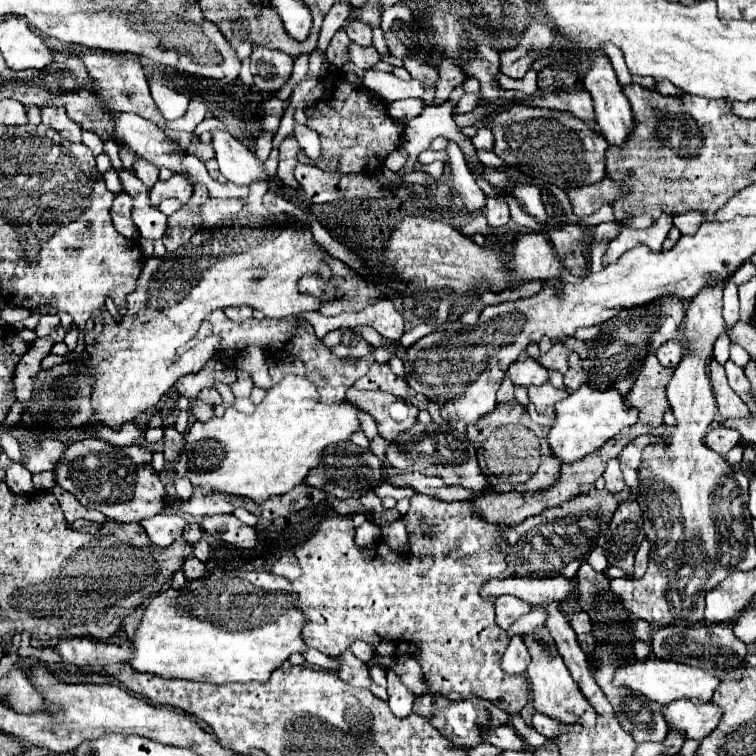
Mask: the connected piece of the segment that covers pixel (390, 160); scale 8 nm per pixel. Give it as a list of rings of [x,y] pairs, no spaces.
[[[397,148],[397,150],[393,150],[393,152],[387,156],[387,160],[385,160],[385,166],[387,166],[389,170],[397,172],[397,170],[401,170],[401,166],[403,166],[403,160],[407,160],[407,152],[405,152],[403,148]]]

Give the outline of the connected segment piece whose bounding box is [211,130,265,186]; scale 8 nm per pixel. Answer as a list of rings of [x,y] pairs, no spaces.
[[[215,130],[211,144],[215,148],[219,170],[229,182],[237,186],[247,186],[253,180],[265,176],[265,168],[255,160],[253,150],[245,148],[227,130]]]

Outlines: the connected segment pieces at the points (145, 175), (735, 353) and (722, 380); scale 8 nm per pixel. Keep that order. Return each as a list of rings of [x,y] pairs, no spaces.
[[[137,160],[135,162],[135,166],[133,166],[133,170],[135,170],[135,176],[151,190],[153,188],[153,184],[157,182],[157,174],[159,174],[159,168],[157,166],[153,166],[153,164],[149,164],[147,160]]]
[[[731,344],[731,360],[737,364],[737,366],[747,366],[747,362],[751,360],[751,356],[739,346],[739,344]]]
[[[711,360],[709,378],[711,378],[713,390],[715,390],[719,414],[723,418],[739,418],[739,416],[749,416],[751,414],[747,404],[731,390],[731,386],[727,384],[727,376],[725,376],[723,366],[719,366],[715,360]]]

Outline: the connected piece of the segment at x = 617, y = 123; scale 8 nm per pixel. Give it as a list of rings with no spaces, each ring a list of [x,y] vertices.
[[[595,52],[595,54],[589,54],[589,60],[591,60],[591,68],[587,70],[587,74],[585,74],[585,78],[581,82],[583,82],[585,90],[593,98],[595,126],[605,136],[605,140],[609,144],[619,144],[621,146],[625,142],[625,138],[629,136],[627,132],[633,130],[633,114],[631,114],[629,100],[621,92],[621,86],[617,82],[617,76],[615,76],[615,70],[613,70],[609,58],[603,52]]]

